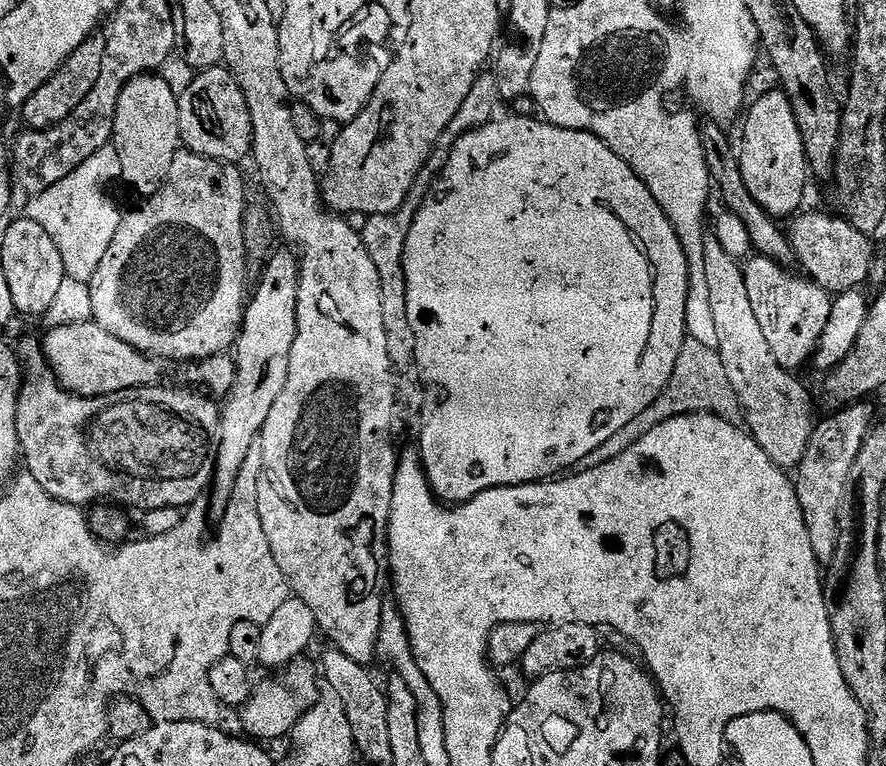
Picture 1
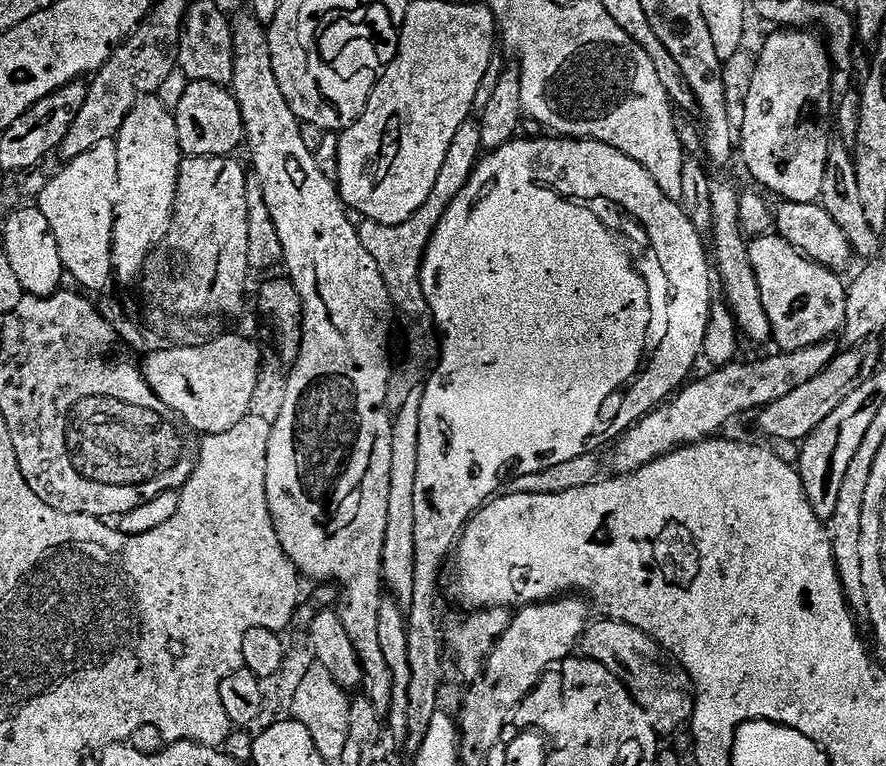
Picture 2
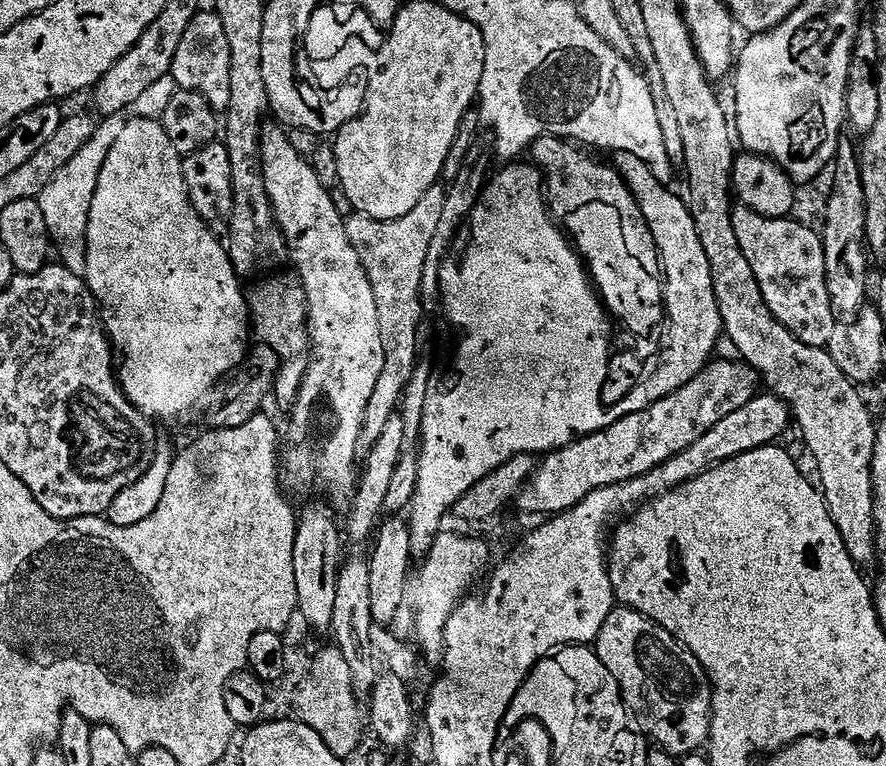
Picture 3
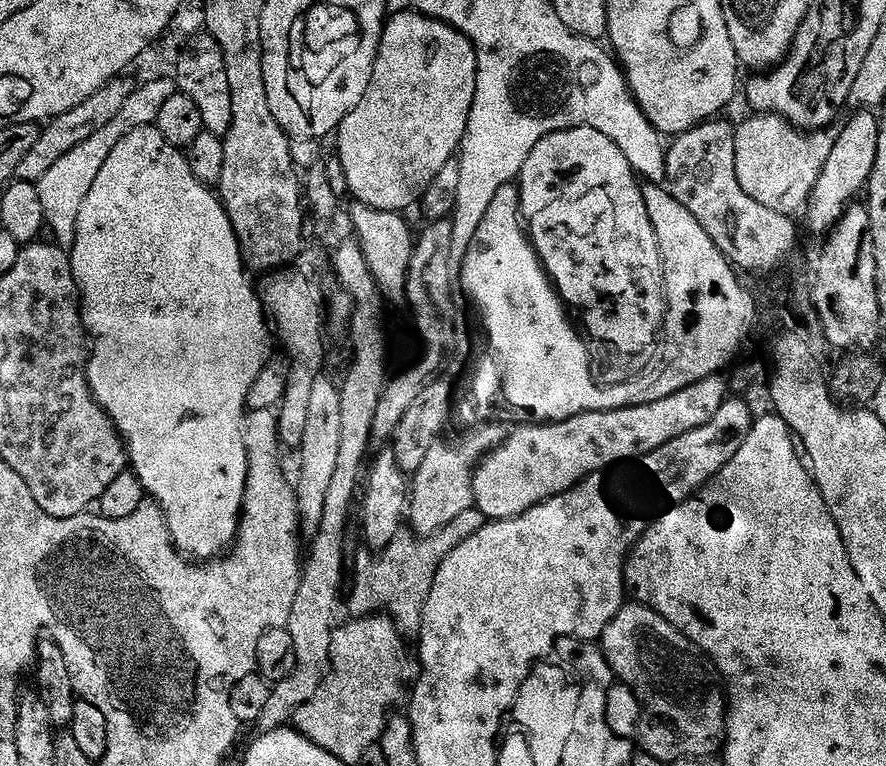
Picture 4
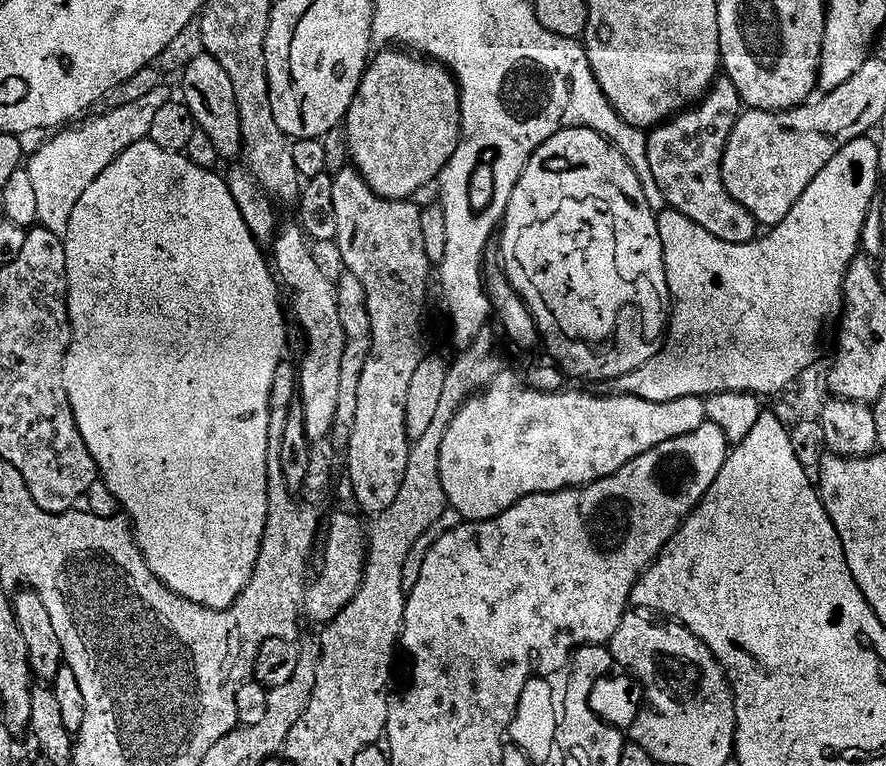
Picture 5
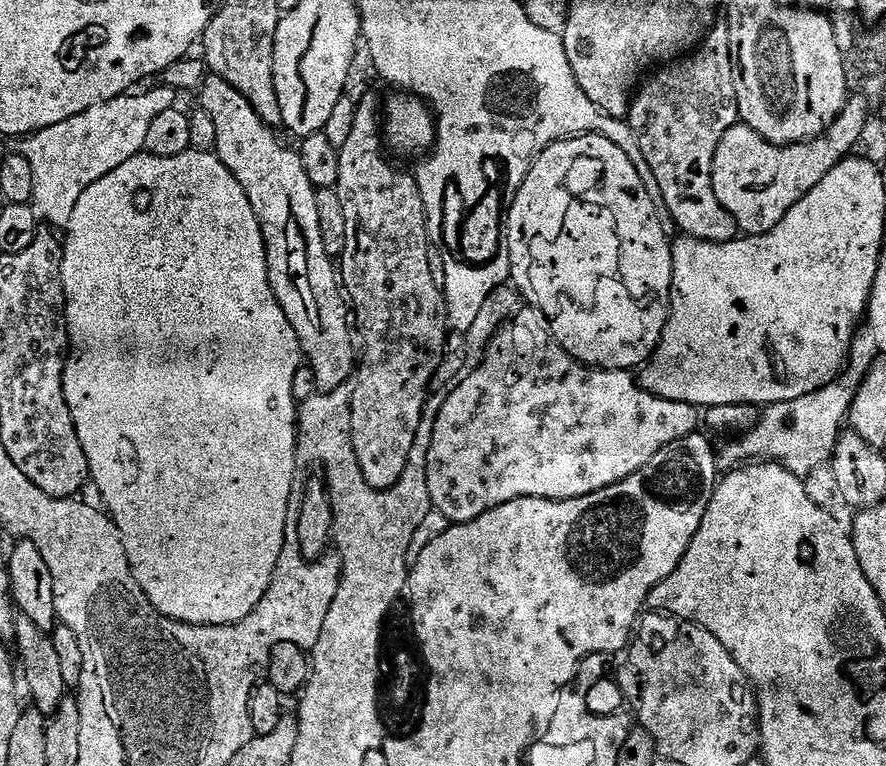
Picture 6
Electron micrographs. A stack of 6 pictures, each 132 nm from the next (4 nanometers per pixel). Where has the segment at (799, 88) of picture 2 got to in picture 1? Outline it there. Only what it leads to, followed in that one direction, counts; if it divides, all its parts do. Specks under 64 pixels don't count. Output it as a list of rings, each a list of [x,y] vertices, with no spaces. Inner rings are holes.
[[[775,90],[752,102],[747,112],[743,117],[744,141],[738,144],[738,159],[746,190],[750,190],[754,202],[774,218],[791,217],[805,207],[804,195],[808,192],[810,179],[806,146],[791,102],[783,90]]]

